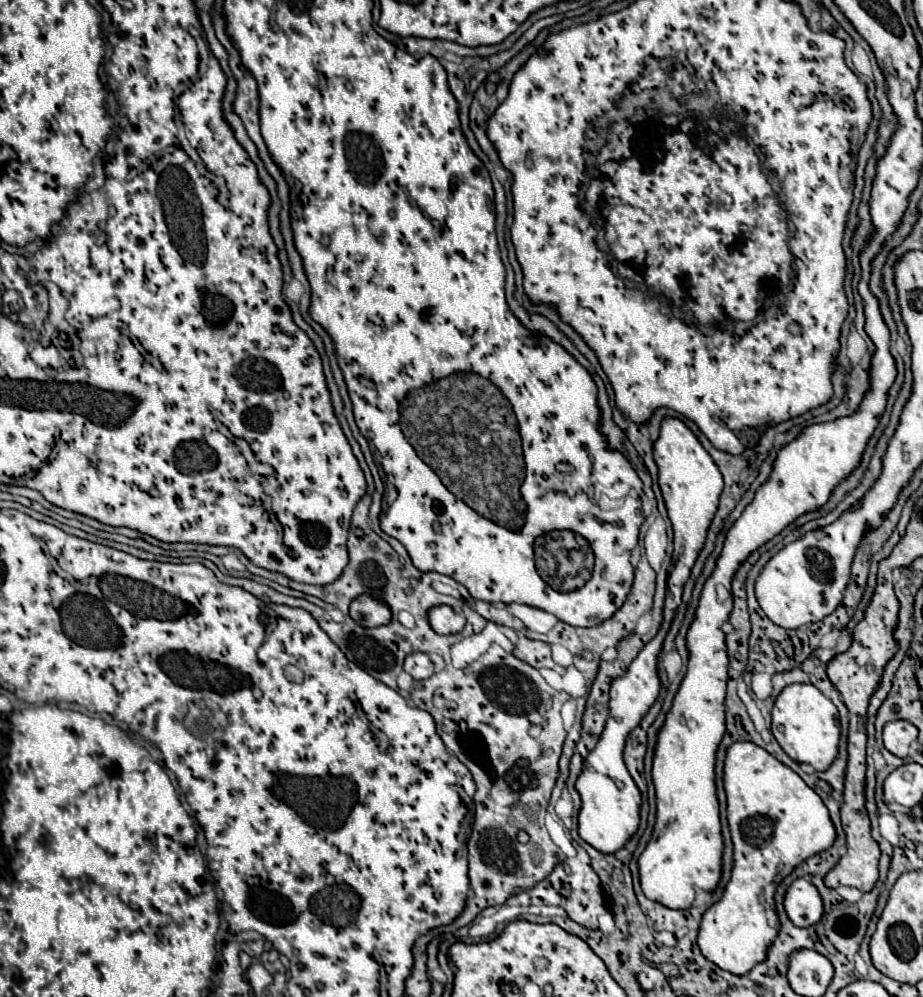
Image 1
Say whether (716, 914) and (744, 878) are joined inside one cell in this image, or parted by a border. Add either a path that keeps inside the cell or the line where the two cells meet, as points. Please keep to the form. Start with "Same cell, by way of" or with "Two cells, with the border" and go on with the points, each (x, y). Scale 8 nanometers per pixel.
Same cell, by way of (730, 897)

